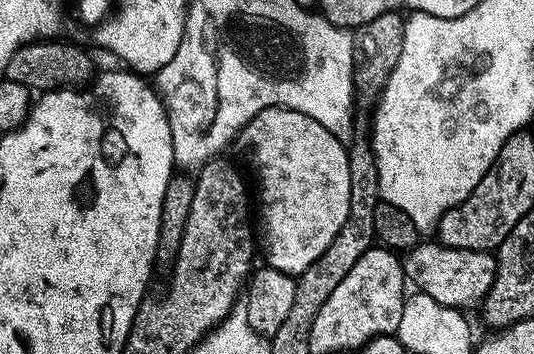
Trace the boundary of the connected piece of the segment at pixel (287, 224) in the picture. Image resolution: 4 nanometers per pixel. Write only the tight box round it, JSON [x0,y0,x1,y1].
[235,107,351,277]

